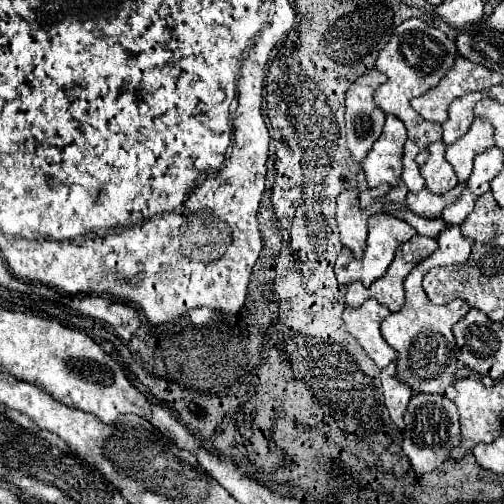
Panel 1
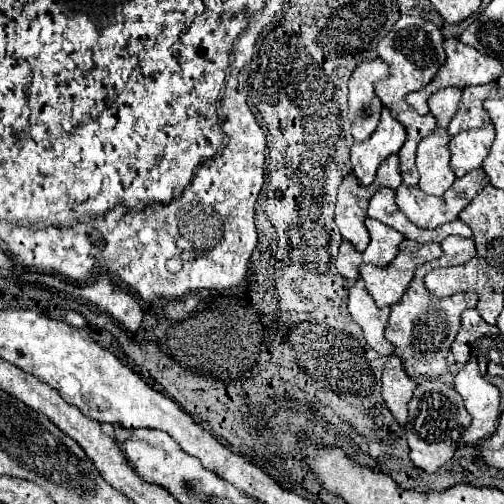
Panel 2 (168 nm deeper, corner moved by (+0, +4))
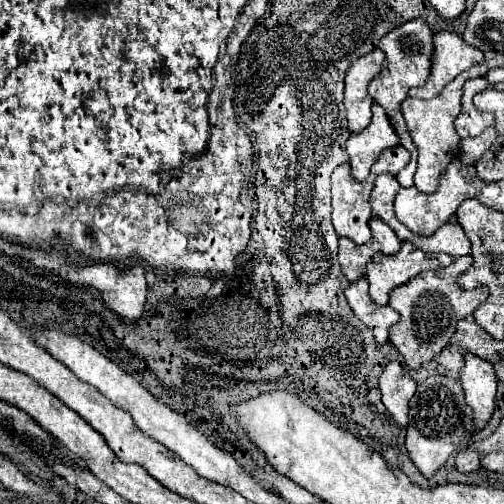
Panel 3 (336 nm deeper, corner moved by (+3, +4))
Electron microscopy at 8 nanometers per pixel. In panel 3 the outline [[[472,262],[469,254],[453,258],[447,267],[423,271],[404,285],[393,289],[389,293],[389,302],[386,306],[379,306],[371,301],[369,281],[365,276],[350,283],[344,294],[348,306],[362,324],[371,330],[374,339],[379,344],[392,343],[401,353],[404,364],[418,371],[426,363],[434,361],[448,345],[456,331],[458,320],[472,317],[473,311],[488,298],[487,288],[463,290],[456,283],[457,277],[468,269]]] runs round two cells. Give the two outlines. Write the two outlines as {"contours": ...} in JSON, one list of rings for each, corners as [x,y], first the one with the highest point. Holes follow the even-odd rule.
{"contours":[[[[470,254],[455,257],[447,267],[423,271],[389,293],[388,305],[399,313],[399,321],[389,329],[389,343],[401,353],[404,364],[410,369],[418,371],[434,361],[450,342],[458,320],[472,317],[473,311],[488,298],[487,288],[463,290],[456,283],[457,277],[472,262]]],[[[363,276],[350,283],[344,290],[348,306],[363,325],[373,333],[379,344],[389,342],[389,329],[399,321],[399,313],[389,305],[379,306],[369,296],[369,281]]]]}

